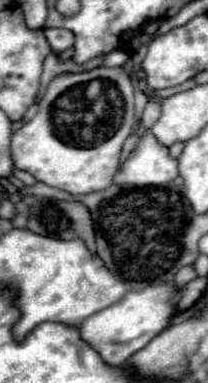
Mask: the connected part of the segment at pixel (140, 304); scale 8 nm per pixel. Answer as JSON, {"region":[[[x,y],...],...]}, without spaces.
{"region":[[[173,282],[151,286],[141,292],[129,292],[121,302],[89,316],[79,326],[81,340],[87,342],[97,354],[101,354],[107,366],[123,364],[131,354],[145,348],[149,340],[153,340],[159,332],[163,332],[171,320],[171,312],[179,300],[181,292],[175,290]]]}

